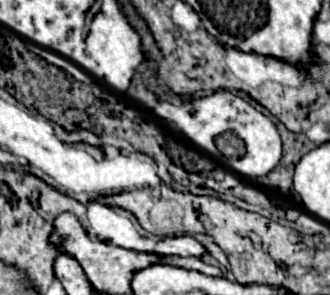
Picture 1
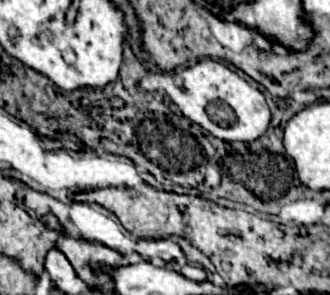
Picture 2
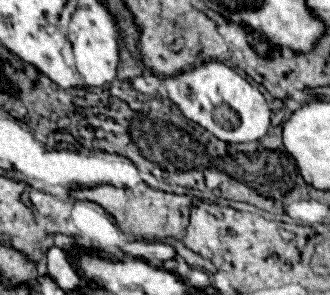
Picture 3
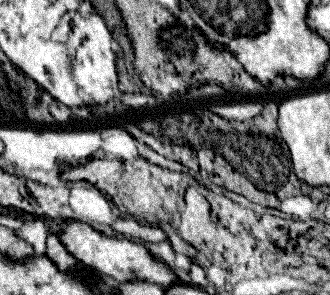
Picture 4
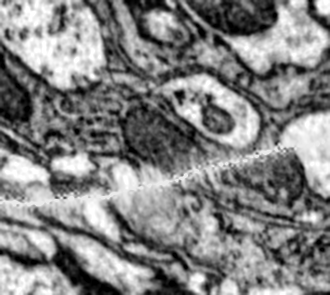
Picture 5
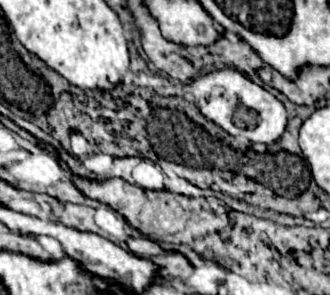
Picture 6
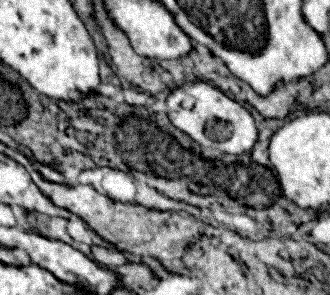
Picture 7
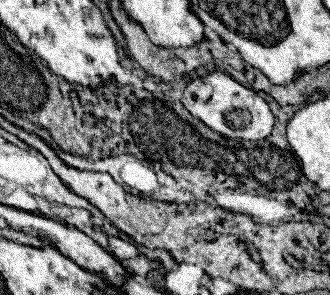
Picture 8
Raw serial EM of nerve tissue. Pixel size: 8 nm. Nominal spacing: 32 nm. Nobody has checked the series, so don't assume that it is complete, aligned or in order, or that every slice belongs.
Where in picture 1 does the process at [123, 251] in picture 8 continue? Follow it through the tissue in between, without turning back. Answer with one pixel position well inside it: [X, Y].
[178, 246]

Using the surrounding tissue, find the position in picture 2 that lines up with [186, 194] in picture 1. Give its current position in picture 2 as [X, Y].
[168, 194]

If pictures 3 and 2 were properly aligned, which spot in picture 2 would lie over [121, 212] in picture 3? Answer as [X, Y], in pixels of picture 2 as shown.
[123, 212]

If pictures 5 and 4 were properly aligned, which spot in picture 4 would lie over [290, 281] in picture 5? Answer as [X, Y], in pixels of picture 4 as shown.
[279, 273]

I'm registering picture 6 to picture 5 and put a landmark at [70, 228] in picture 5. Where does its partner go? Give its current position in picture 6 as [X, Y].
[80, 231]

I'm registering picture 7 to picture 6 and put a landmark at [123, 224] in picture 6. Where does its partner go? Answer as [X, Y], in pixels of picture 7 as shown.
[92, 234]

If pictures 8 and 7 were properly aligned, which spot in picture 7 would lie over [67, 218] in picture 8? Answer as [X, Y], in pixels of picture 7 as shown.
[47, 229]

